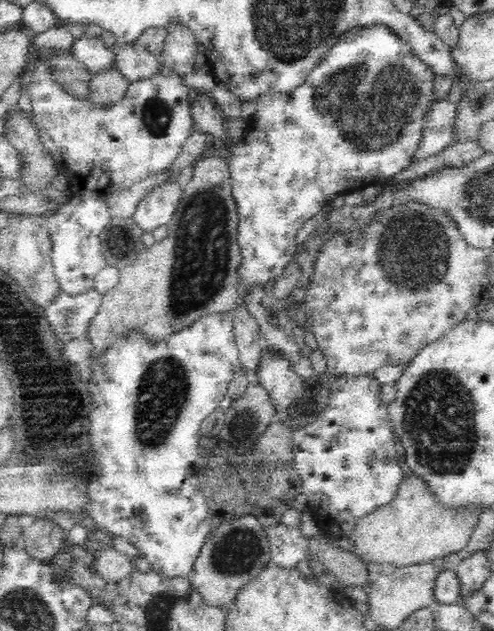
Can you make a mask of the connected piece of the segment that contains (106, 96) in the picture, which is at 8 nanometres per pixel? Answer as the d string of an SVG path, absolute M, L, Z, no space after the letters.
M106 68L91 75L87 98L94 103L110 104L120 99L129 85L130 82L122 74L113 68Z

